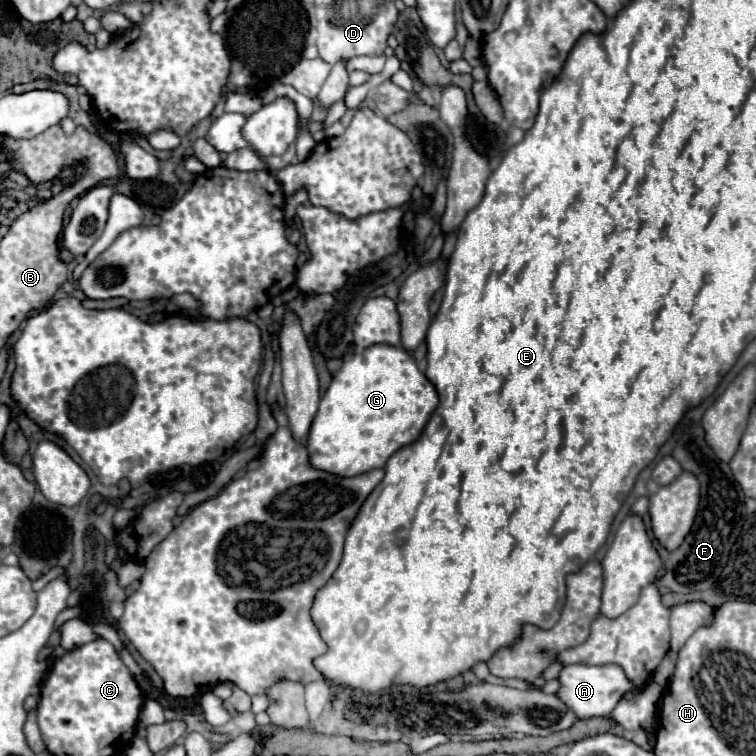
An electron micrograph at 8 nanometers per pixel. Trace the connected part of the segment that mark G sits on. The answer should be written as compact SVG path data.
M372 345L364 351L358 351L352 357L344 359L342 367L332 377L330 387L320 399L320 407L306 439L310 465L338 477L354 477L372 469L382 469L390 455L422 437L422 431L436 407L438 393L434 385L426 379L424 373L420 373L414 357L402 347Z

